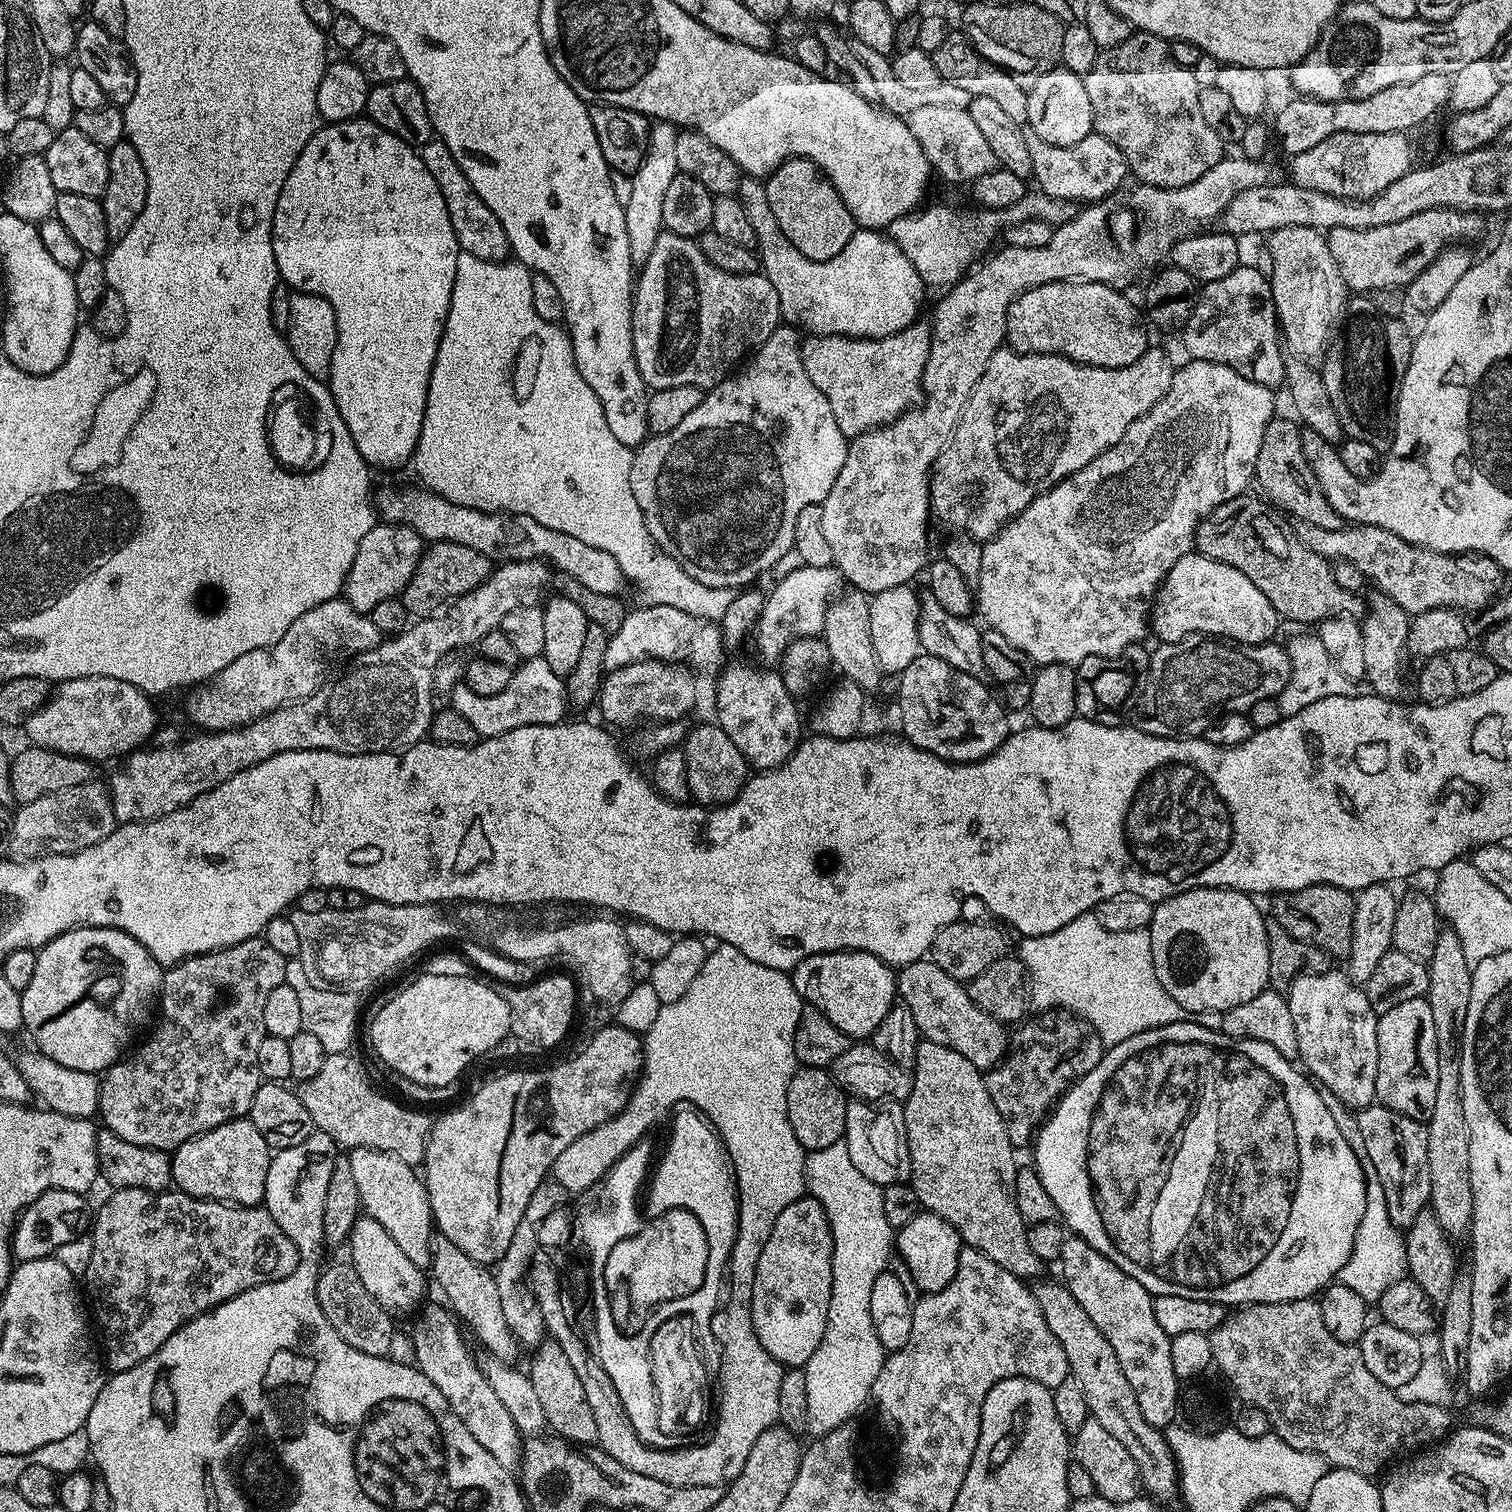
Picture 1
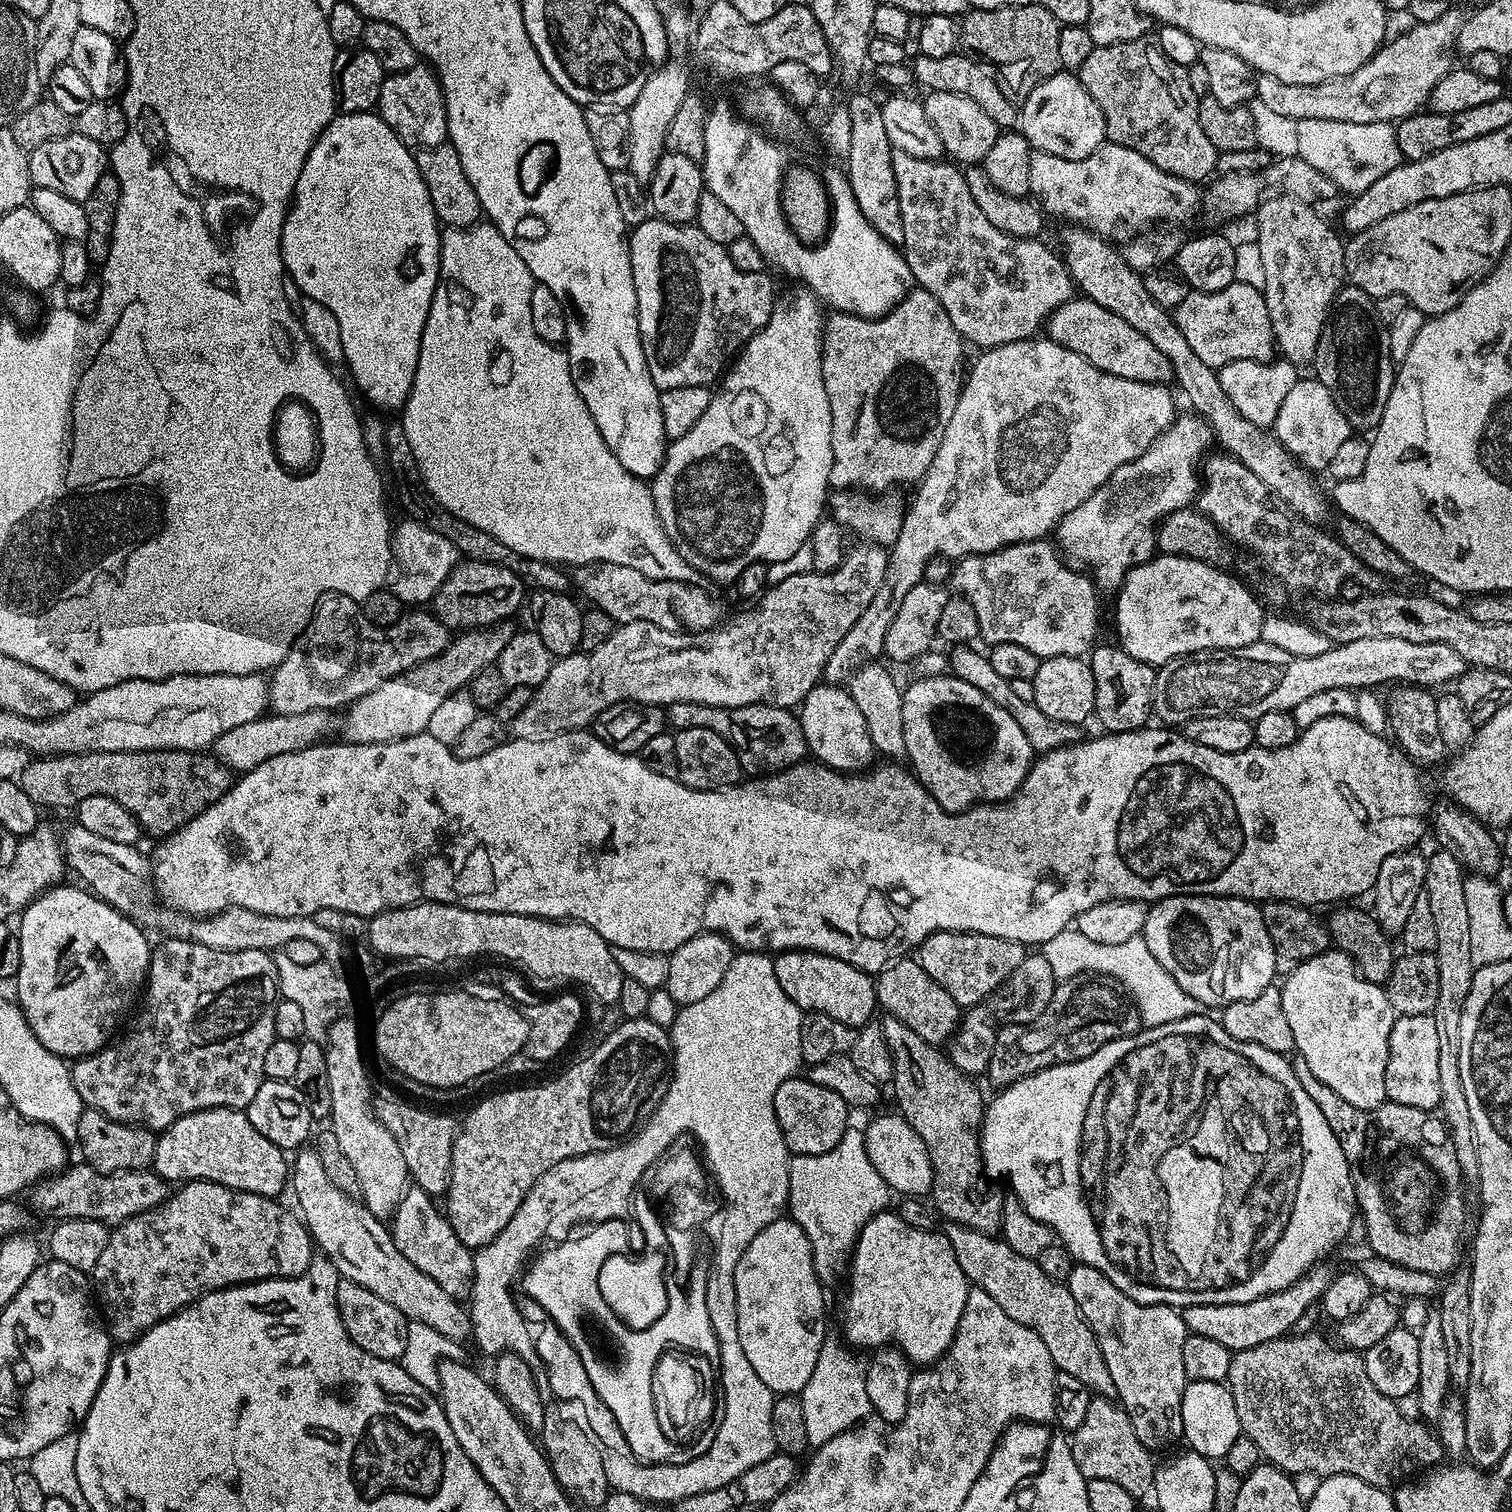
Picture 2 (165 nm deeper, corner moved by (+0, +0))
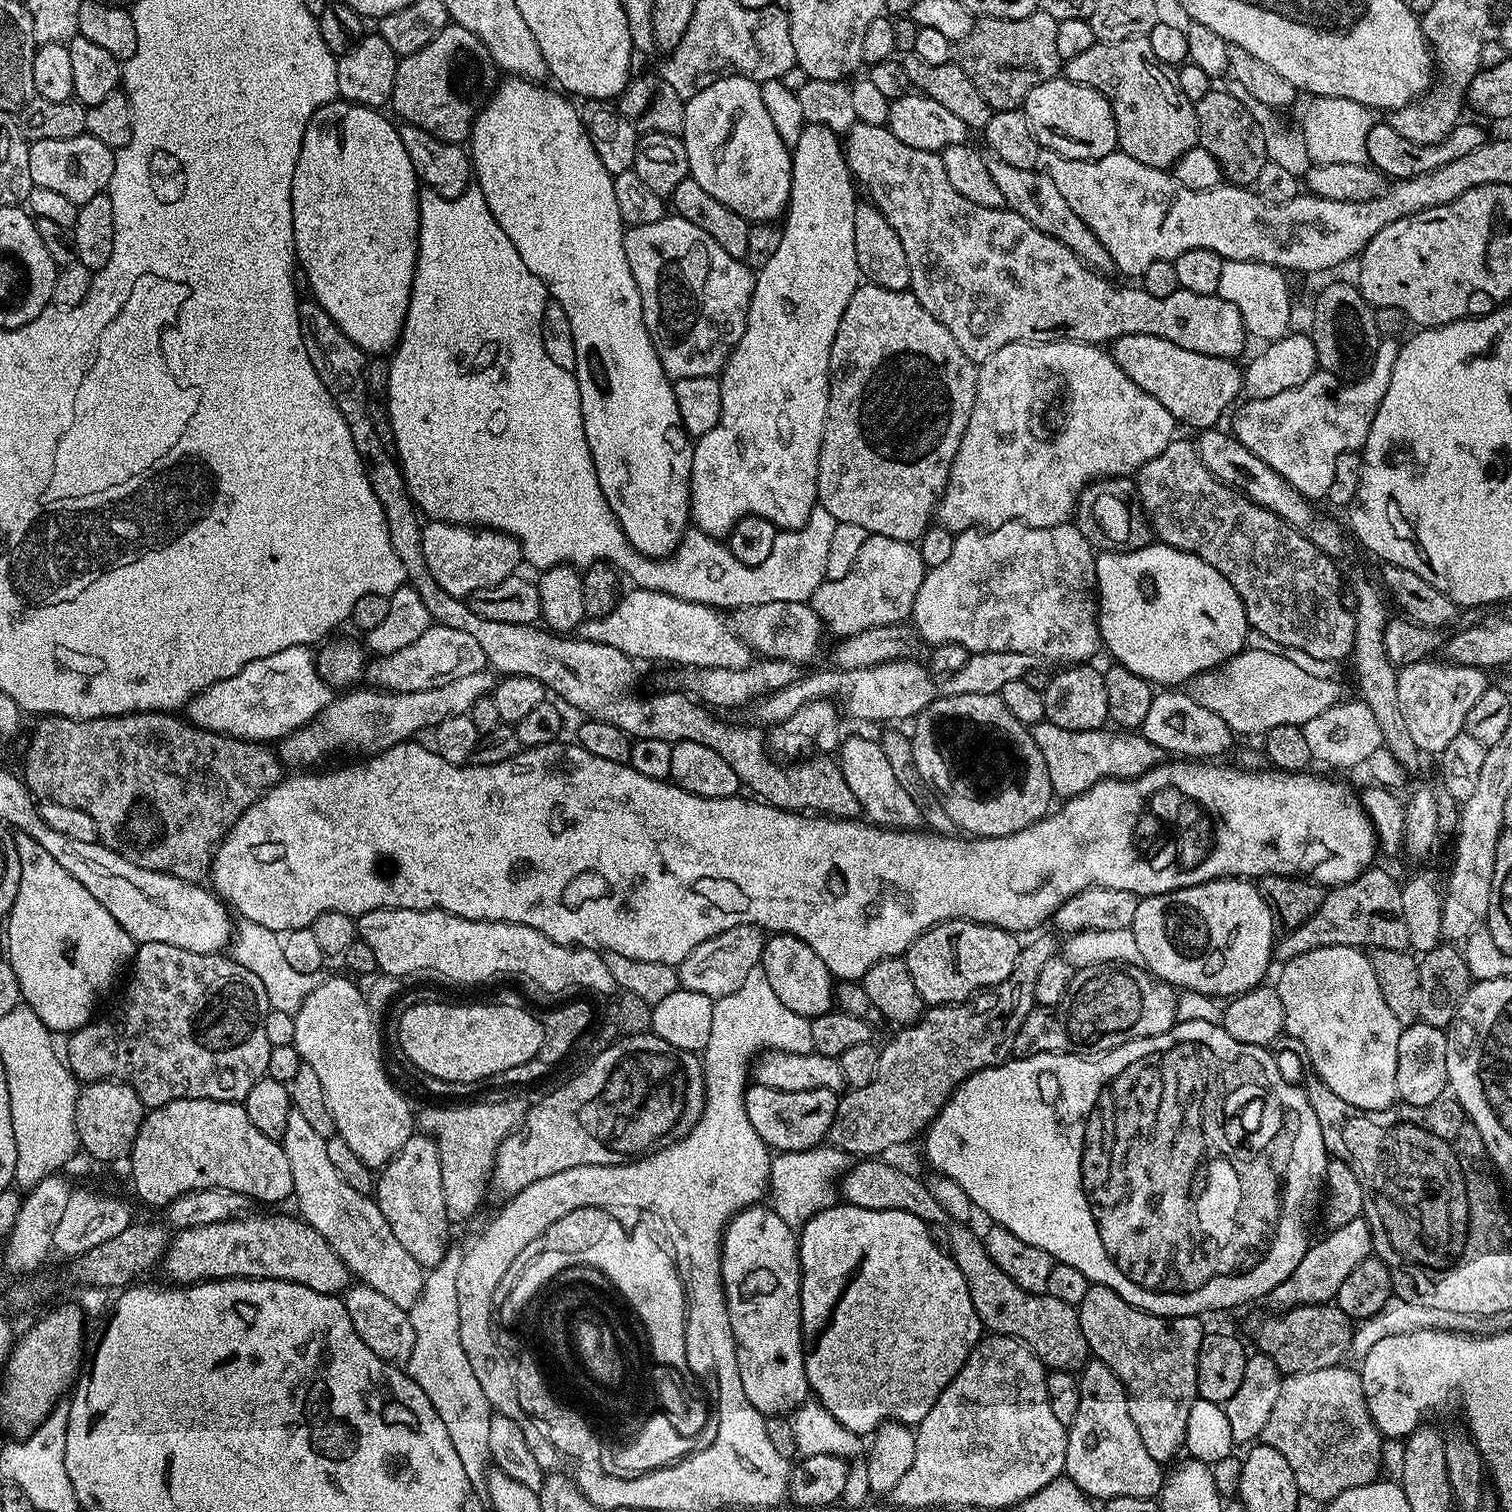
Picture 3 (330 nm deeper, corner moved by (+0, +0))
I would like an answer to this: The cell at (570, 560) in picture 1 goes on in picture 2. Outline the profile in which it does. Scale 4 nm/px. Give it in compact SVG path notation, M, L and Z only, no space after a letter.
M592 564L580 566L574 574L574 580L592 599L591 603L600 608L617 625L630 622L650 622L654 626L662 626L662 630L671 632L708 632L711 628L719 628L725 623L724 604L715 600L699 583L687 584L677 580L659 580L634 570L634 566L618 566L617 564Z

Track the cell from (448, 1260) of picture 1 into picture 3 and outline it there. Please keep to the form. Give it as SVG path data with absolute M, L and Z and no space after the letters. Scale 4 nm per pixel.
M414 1134L396 1151L395 1158L379 1169L374 1180L374 1199L378 1210L382 1210L382 1218L390 1222L390 1230L394 1230L394 1238L402 1242L404 1249L418 1262L421 1268L429 1270L442 1262L450 1245L448 1228L450 1221L446 1214L446 1198L442 1195L442 1168L438 1158L438 1146L430 1136Z

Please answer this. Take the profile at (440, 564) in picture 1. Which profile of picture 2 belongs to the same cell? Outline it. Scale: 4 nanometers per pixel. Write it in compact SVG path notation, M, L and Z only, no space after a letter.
M465 559L457 564L450 578L442 582L430 608L436 619L450 630L484 630L512 618L508 616L519 610L523 600L525 603L526 589L517 574L490 562Z

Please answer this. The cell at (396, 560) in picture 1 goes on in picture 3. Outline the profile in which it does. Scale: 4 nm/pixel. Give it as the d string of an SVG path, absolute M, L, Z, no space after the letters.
M434 520L422 527L422 554L426 554L426 566L434 574L434 582L461 598L472 595L474 590L494 586L513 575L522 564L520 541L504 532L467 524L448 524L445 520Z

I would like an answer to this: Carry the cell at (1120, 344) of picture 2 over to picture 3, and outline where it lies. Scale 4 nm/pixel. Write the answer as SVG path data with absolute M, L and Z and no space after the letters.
M1128 334L1111 341L1114 362L1150 398L1158 398L1166 410L1181 425L1189 424L1195 430L1215 429L1224 411L1244 392L1244 374L1235 359L1226 356L1207 356L1194 350L1182 350L1166 338L1150 334Z

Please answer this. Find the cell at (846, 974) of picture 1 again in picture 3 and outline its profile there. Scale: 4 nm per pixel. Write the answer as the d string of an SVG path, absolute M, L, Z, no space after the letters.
M788 932L769 935L764 941L760 967L766 970L766 982L770 982L774 994L778 994L778 1002L782 1002L786 1010L794 1010L794 1014L809 1018L833 1011L834 977L826 962L822 962L806 942Z

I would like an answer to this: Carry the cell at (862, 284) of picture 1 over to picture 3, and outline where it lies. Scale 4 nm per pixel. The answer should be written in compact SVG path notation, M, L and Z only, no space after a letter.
M721 76L691 96L684 106L682 139L686 146L688 175L710 198L718 198L722 206L749 222L776 222L785 215L792 185L792 153L789 145L778 138L778 130L774 130L774 121L762 102L757 81L745 76Z

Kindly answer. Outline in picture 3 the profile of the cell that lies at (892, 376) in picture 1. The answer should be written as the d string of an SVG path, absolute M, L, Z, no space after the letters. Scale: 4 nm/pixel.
M869 282L861 283L850 298L850 306L846 306L842 314L842 322L838 322L838 334L834 334L834 346L830 350L828 417L824 423L824 441L820 447L816 483L816 499L819 507L824 508L826 514L836 519L837 524L850 522L854 526L862 526L862 530L871 535L894 538L907 544L919 541L937 511L944 487L948 484L950 466L962 442L962 434L966 434L970 410L974 410L977 371L977 365L970 358L966 358L966 354L962 354L962 346L954 342L954 334L950 334L950 330L942 326L942 322L938 322L938 318L934 318L934 314L930 314L930 310L922 306L922 302L918 302L918 298L911 290L896 291Z

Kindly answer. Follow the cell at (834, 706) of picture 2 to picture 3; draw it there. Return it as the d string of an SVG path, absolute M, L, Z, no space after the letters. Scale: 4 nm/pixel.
M862 736L845 737L838 754L838 763L843 778L849 783L850 790L861 806L863 815L871 823L897 830L914 830L921 825L920 812L897 781L879 741L872 742Z

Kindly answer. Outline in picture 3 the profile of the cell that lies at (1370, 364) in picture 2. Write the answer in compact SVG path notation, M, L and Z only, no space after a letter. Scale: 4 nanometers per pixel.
M1355 283L1328 284L1317 294L1312 312L1310 335L1317 365L1323 371L1334 374L1340 382L1360 379L1372 367L1372 359L1382 339L1376 325L1376 309L1362 298Z

